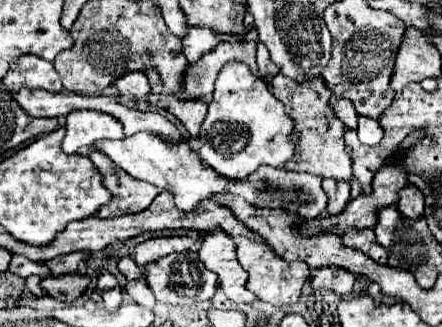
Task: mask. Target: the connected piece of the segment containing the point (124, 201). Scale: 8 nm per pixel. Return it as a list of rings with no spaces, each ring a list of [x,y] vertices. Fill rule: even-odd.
[[[92,149],[88,157],[100,171],[104,187],[108,187],[108,191],[112,193],[112,201],[98,213],[102,219],[112,219],[126,213],[140,213],[160,193],[160,189],[156,189],[154,185],[128,177],[128,173],[116,169],[116,165],[112,165],[112,161],[108,161],[104,153]]]

